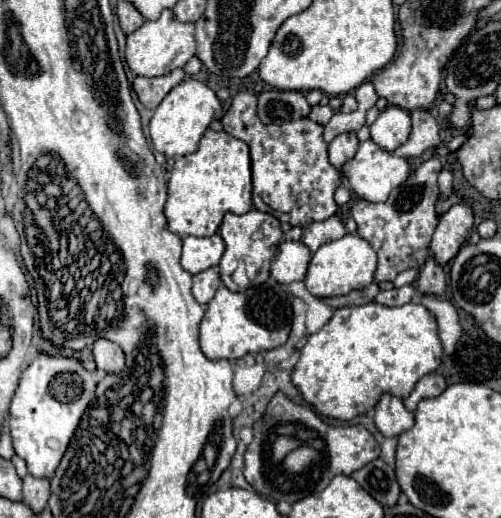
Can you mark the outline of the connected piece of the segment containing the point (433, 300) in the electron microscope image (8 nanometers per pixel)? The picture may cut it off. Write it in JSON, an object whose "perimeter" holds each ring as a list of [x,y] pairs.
{"perimeter":[[[421,296],[421,304],[435,316],[443,348],[447,354],[451,354],[459,342],[459,336],[461,336],[457,310],[453,308],[451,302],[439,300],[437,296]]]}

